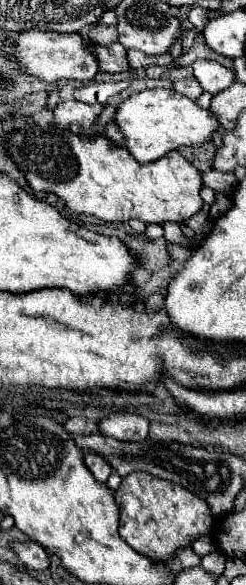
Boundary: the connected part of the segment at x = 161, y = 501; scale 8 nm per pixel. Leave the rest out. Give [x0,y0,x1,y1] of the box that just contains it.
[117,473,211,563]

